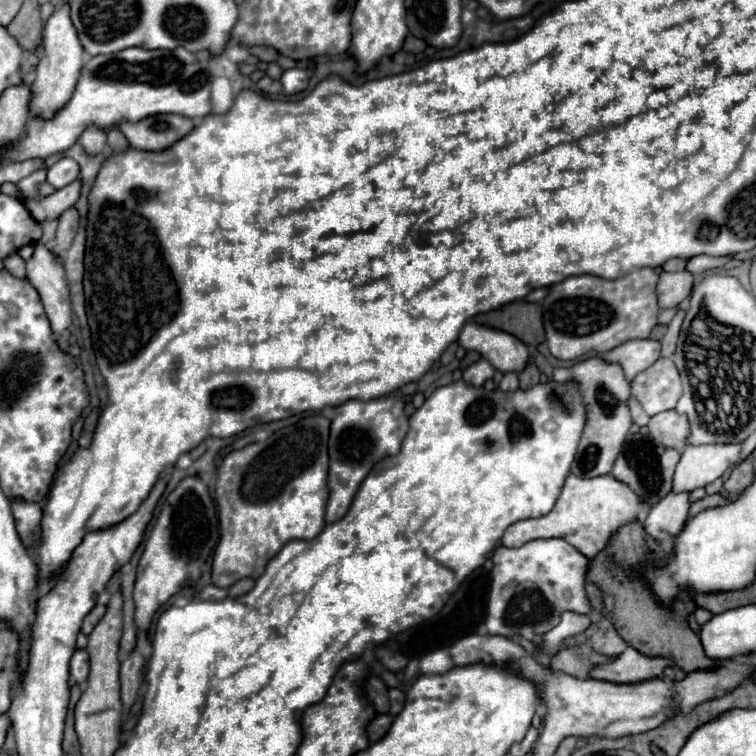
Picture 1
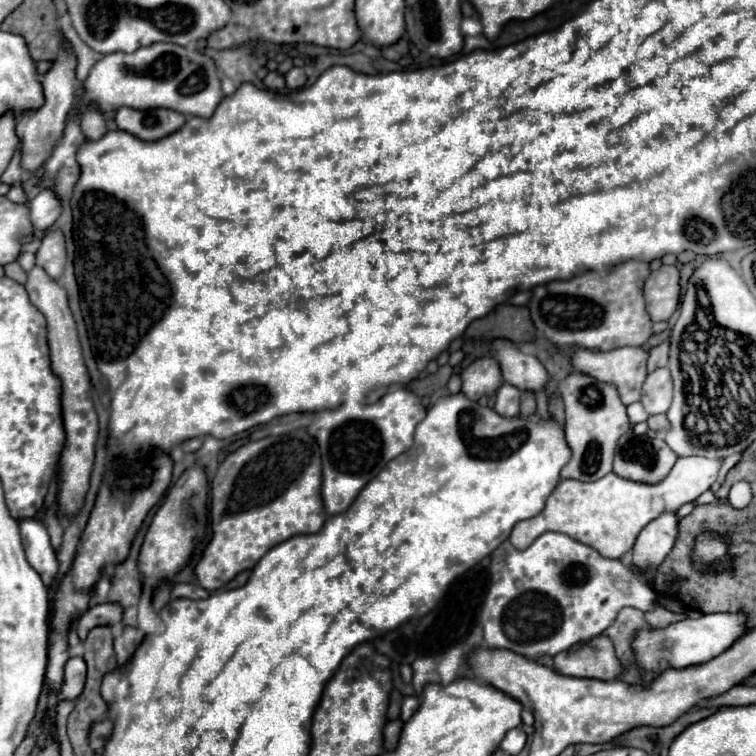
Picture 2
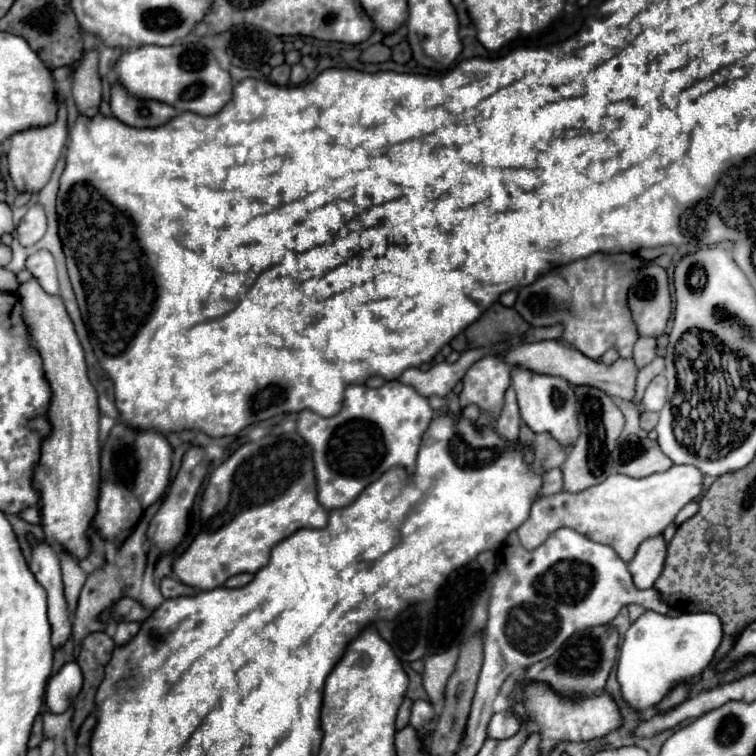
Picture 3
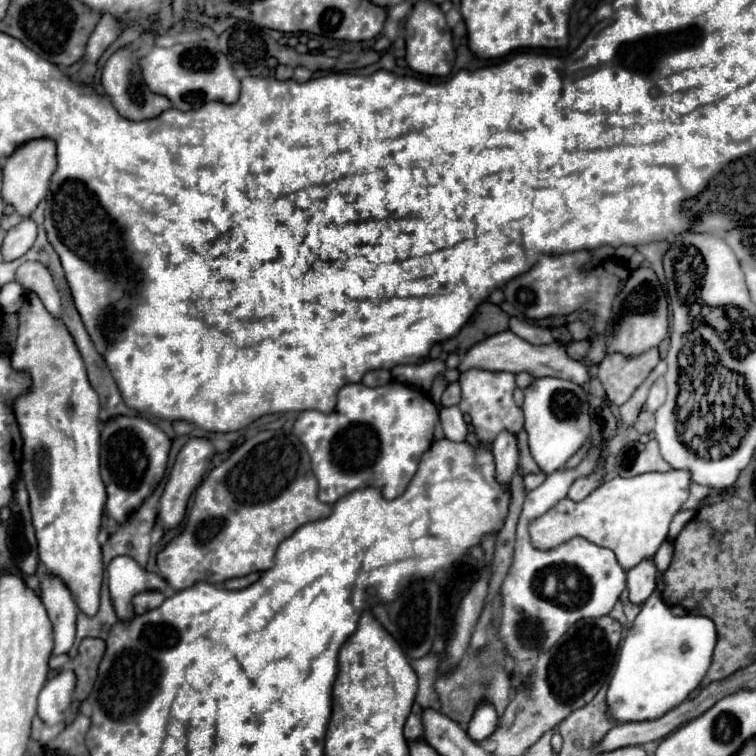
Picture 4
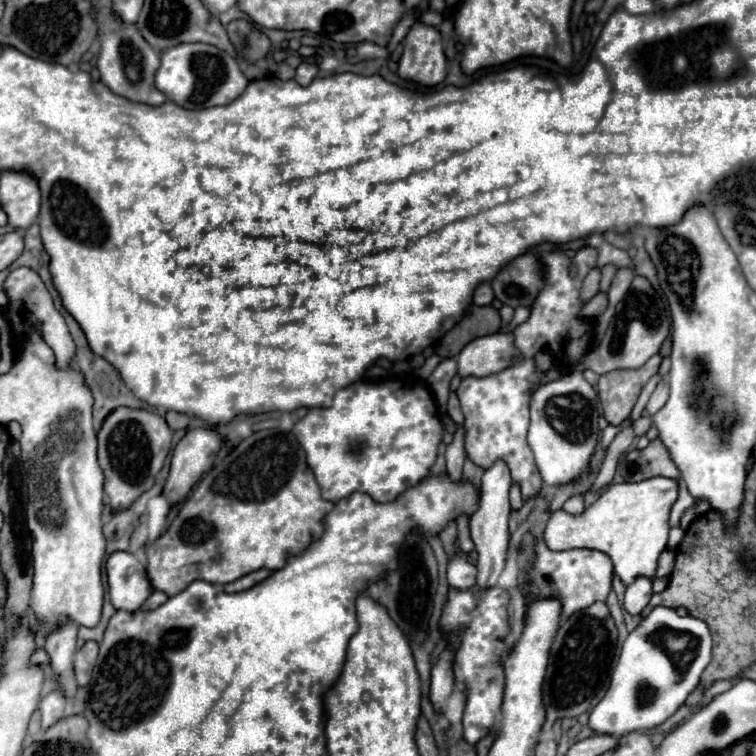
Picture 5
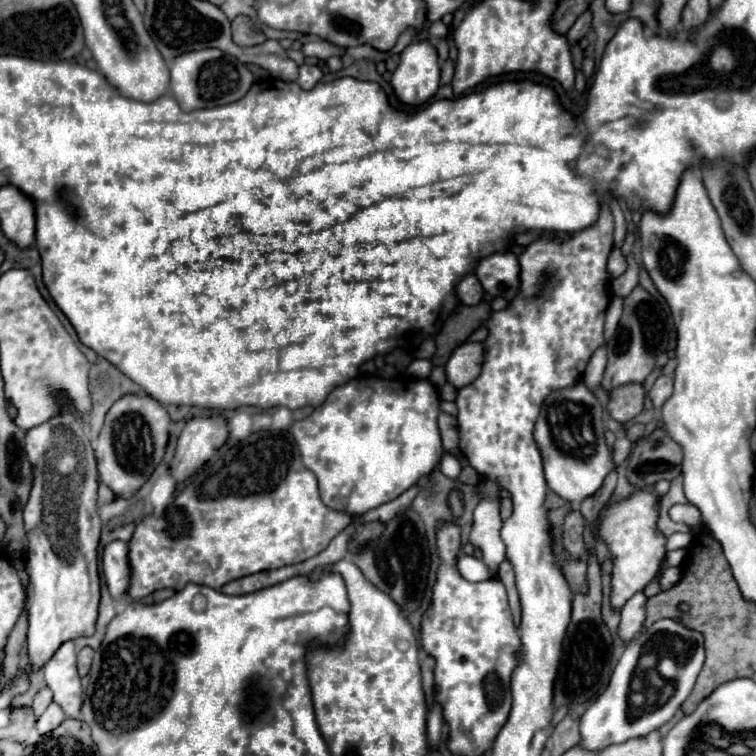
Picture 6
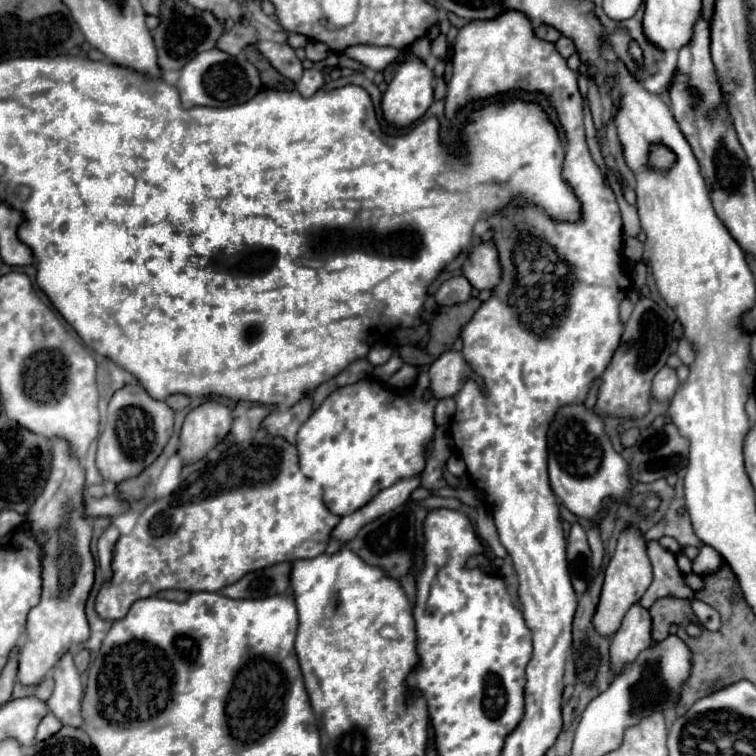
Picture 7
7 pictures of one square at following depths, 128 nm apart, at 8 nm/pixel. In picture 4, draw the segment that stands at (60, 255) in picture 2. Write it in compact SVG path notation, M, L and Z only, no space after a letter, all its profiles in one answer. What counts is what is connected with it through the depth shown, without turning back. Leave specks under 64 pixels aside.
M38 260L24 262L16 272L16 282L20 282L24 288L36 292L48 312L52 312L56 318L60 318L60 294L54 286L52 274L48 272L48 266Z

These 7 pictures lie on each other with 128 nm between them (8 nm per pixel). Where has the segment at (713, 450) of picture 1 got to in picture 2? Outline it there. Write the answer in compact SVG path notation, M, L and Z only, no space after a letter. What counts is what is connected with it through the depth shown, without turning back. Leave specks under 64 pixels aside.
M684 456L678 458L670 474L660 484L636 484L632 480L624 480L610 472L608 476L596 482L580 482L580 480L562 480L556 490L546 500L544 510L530 518L522 520L512 528L510 542L514 548L524 550L536 536L544 532L562 532L570 538L594 548L604 558L624 558L636 542L636 536L644 524L652 518L660 516L660 512L676 512L684 502L696 500L702 492L706 492L722 466L722 460L704 458L704 456Z

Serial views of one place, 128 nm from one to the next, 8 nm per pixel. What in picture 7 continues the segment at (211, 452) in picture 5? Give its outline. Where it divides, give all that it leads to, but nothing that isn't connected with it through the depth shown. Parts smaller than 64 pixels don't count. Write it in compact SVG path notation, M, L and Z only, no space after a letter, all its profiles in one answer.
M208 400L202 406L190 410L180 432L178 454L184 464L194 464L202 460L232 426L232 410L220 402Z

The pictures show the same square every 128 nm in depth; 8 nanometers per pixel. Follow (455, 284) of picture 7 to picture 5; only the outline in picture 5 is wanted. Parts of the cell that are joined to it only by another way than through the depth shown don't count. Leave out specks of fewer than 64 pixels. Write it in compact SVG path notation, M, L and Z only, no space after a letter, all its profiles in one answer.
M480 284L474 292L474 304L478 306L488 306L492 304L494 300L494 292L492 292L492 286L490 284Z

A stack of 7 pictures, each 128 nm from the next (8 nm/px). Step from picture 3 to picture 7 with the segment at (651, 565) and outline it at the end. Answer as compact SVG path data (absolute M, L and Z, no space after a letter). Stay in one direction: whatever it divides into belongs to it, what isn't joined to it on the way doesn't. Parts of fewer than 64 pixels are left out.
M638 602L632 604L632 608L626 612L622 620L622 626L612 636L610 642L610 658L612 658L614 672L618 672L624 664L636 660L636 654L648 648L648 644L652 644L650 626L652 620L648 610L642 608Z

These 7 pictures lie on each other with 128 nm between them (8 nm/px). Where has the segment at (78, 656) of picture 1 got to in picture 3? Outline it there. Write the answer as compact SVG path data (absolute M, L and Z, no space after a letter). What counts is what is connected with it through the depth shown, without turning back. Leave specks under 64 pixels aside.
M68 662L62 670L50 678L46 688L46 706L50 712L64 712L74 702L82 688L82 672L76 662Z

